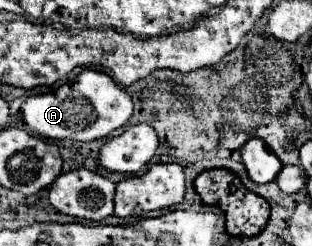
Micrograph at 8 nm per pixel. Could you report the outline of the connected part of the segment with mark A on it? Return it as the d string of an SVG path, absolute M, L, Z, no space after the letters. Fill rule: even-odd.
M86 69L80 73L78 83L66 83L46 95L26 97L22 103L22 119L34 133L48 139L94 141L122 127L130 119L132 107L130 95L120 89L106 73Z

